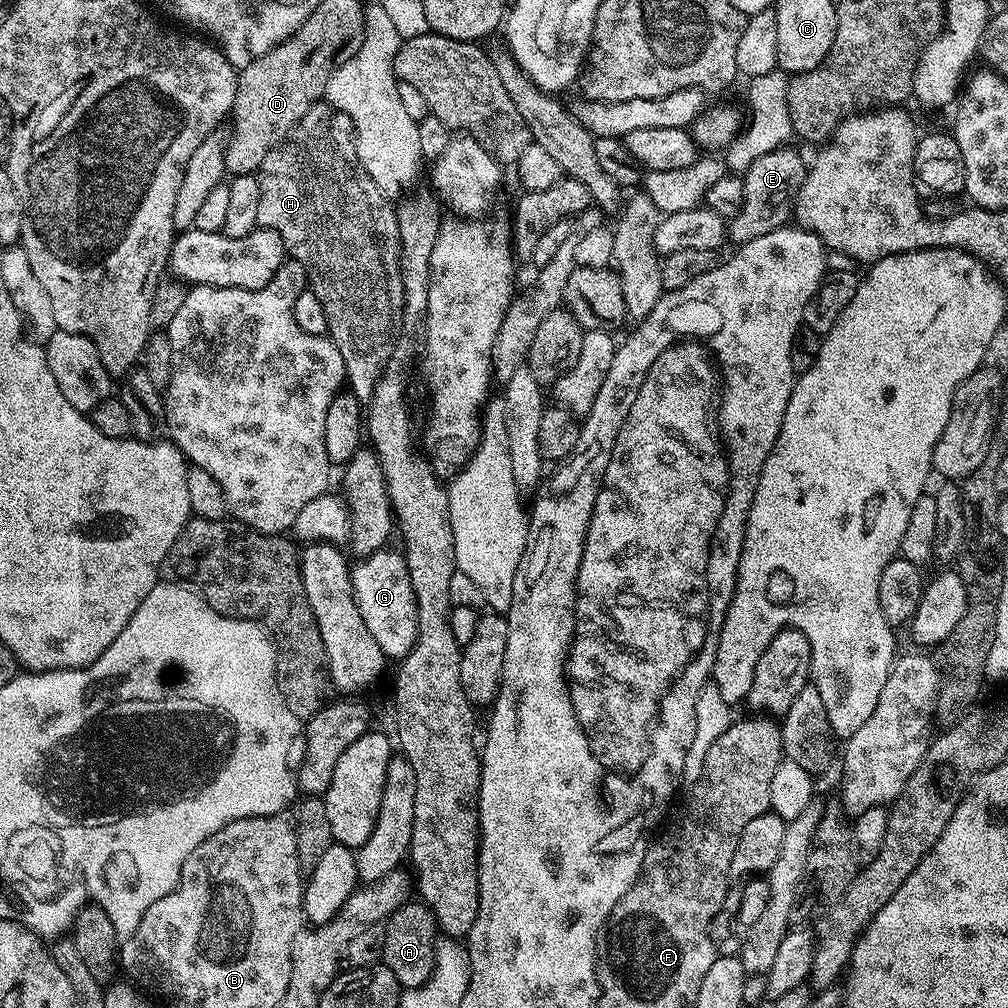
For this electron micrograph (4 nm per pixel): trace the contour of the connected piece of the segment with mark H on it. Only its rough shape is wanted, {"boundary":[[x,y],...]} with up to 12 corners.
{"boundary":[[310,106],[258,169],[350,391],[404,319],[400,217],[356,129]]}

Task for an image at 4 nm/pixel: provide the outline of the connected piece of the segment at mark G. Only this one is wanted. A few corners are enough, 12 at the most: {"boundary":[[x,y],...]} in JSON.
{"boundary":[[399,551],[351,565],[374,642],[399,662],[416,641],[416,595]]}

